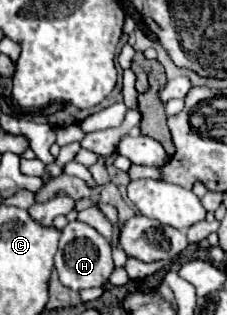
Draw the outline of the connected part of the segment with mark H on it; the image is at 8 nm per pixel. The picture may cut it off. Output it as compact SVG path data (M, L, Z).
M71 221L61 231L59 251L55 255L55 269L59 275L59 281L75 291L87 289L87 287L103 287L113 271L113 259L111 259L111 243L99 235L93 227L81 221Z

